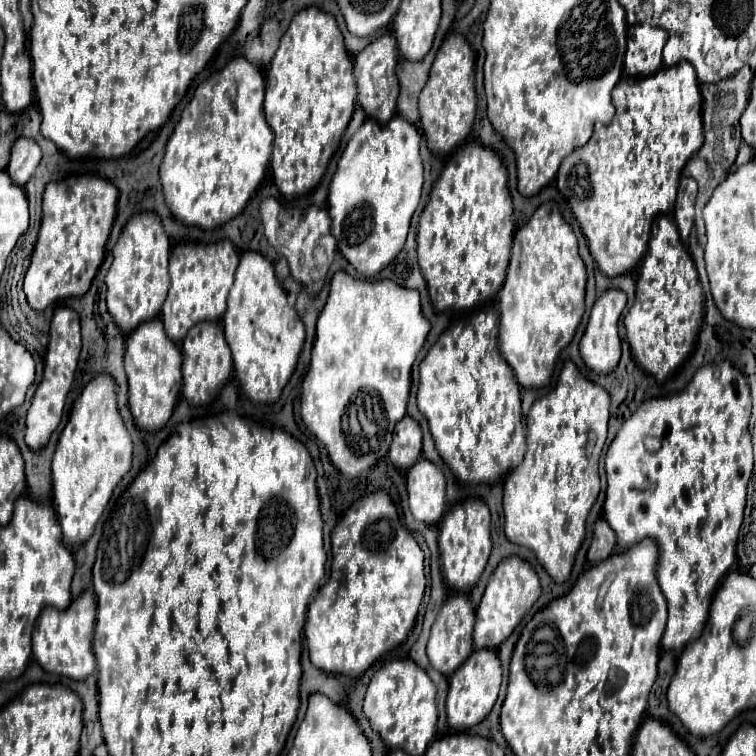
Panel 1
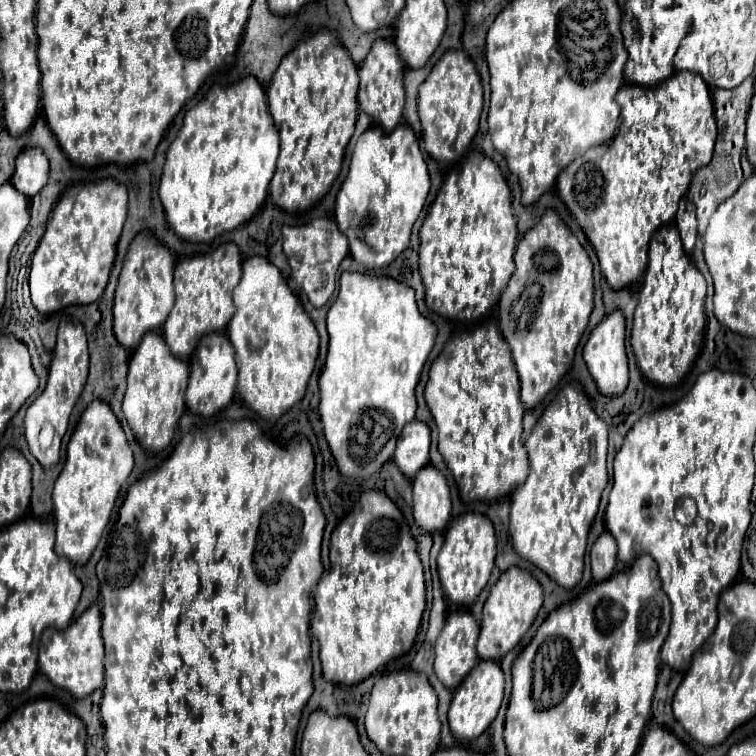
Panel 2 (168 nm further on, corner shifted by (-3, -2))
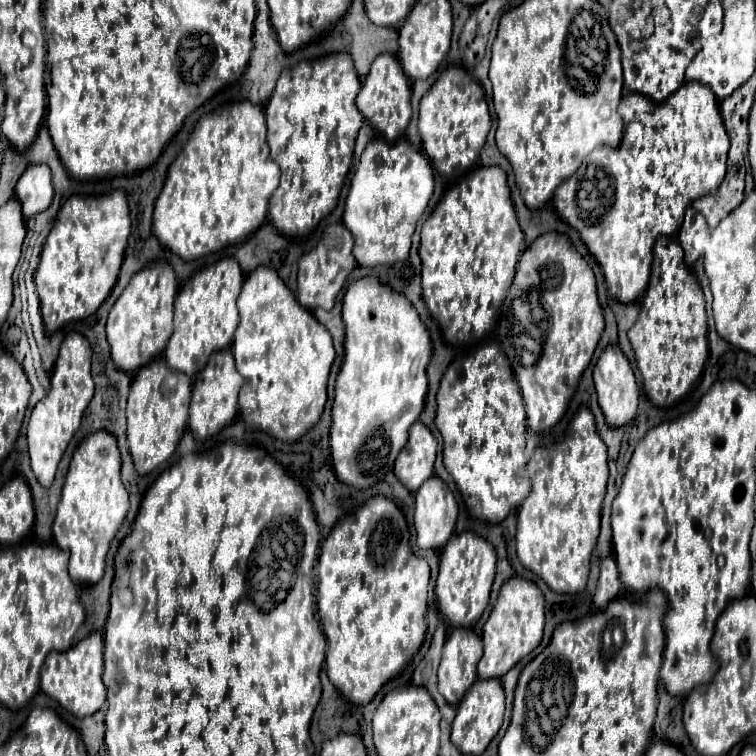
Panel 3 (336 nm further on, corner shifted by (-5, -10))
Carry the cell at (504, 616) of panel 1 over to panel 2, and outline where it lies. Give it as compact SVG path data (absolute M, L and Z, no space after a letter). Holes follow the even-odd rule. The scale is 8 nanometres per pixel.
M510 567L508 571L504 571L500 575L498 583L492 587L492 591L490 591L490 595L484 603L482 631L480 631L478 645L476 645L480 659L500 661L524 637L524 633L532 625L540 607L542 607L542 587L540 587L540 583L530 573L526 573L518 567Z

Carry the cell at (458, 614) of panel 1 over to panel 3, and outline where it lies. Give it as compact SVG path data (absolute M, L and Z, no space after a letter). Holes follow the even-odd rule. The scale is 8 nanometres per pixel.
M466 627L454 629L444 643L438 669L438 691L456 707L476 681L476 665L482 655L482 639Z

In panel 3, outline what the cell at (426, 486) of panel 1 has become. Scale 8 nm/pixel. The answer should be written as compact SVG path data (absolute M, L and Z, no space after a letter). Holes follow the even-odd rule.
M430 477L416 493L414 525L418 533L420 549L442 549L450 539L456 517L458 503L446 483L440 477Z

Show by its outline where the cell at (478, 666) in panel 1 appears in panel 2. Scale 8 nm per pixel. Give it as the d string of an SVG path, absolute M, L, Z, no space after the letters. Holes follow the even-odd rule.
M478 661L478 665L470 671L470 675L466 675L466 679L454 691L454 699L448 711L452 735L458 741L472 741L480 737L488 729L488 725L496 719L496 713L502 705L502 695L504 695L504 673L500 665L496 661Z

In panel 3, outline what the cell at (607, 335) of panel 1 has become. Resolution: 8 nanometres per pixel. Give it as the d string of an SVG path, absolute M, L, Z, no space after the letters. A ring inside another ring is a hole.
M610 345L600 355L596 367L594 367L594 385L598 393L598 403L602 407L604 419L608 427L622 427L626 425L638 411L638 383L630 369L630 363L626 355L620 351L620 347Z

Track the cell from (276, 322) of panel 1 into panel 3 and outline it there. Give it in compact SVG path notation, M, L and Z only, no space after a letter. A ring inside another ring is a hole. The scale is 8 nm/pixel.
M272 267L252 271L238 297L240 325L232 353L244 383L238 395L240 418L250 431L264 431L284 443L300 441L326 407L328 377L336 357L330 331L304 309Z

